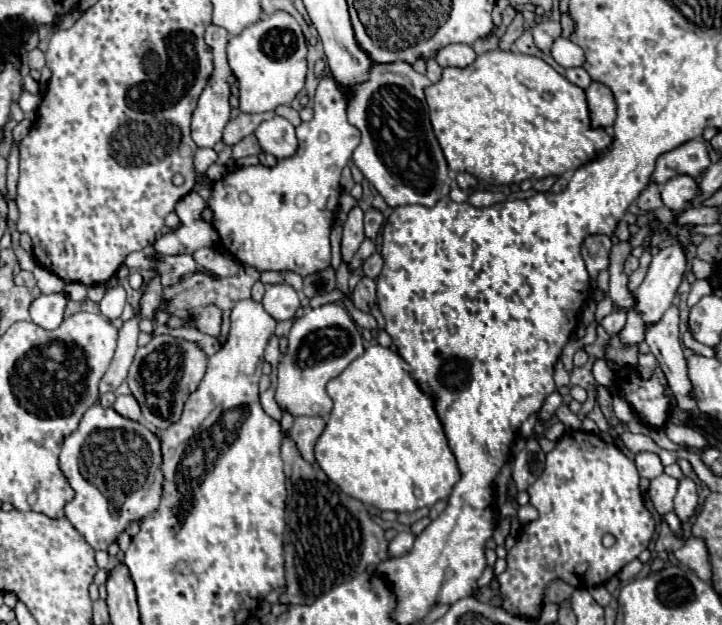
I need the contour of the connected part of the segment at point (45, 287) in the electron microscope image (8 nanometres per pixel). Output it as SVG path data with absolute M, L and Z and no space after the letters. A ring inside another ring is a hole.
M36 267L36 269L34 269L34 277L36 277L38 287L40 287L40 291L42 291L44 295L50 295L50 293L64 293L66 283L64 283L60 277L56 277L54 273L50 273L48 269Z

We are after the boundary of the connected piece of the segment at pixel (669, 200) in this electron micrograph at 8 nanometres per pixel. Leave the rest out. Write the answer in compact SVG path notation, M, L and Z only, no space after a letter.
M678 175L676 179L670 179L662 187L662 203L672 211L684 211L696 199L696 191L698 185L694 179L688 179L686 175Z

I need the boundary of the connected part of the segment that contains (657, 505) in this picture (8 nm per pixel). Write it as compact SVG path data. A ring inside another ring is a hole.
M662 473L660 477L650 481L648 487L648 497L654 503L654 509L660 515L666 515L672 511L672 499L678 491L678 479Z

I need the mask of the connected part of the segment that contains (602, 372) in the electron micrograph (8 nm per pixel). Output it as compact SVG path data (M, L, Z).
M597 360L592 368L592 373L598 385L611 388L616 379L616 373L611 370L605 360Z

